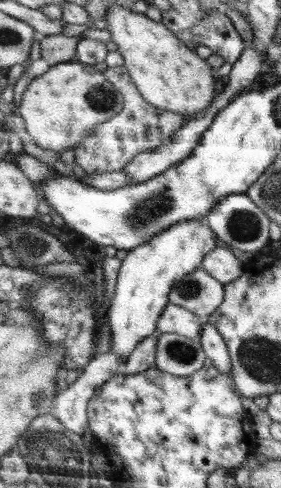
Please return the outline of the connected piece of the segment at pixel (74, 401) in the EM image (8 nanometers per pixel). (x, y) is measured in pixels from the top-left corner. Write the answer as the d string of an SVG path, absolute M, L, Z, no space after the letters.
M113 352L99 354L85 366L83 374L73 384L55 396L52 413L78 439L83 438L88 426L88 402L94 390L119 373L122 364L123 360Z

